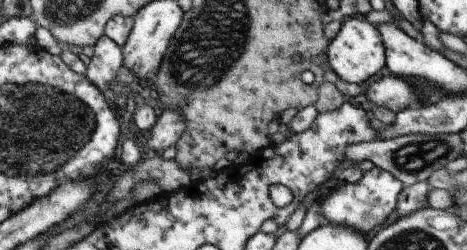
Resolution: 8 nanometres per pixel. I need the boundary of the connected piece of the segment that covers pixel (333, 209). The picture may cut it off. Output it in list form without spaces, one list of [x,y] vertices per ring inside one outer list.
[[[378,167],[362,173],[362,178],[355,183],[342,183],[320,201],[320,216],[328,224],[352,228],[354,232],[368,234],[374,226],[384,223],[394,213],[396,201],[402,185],[389,172]]]

